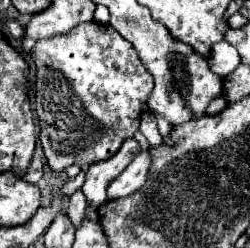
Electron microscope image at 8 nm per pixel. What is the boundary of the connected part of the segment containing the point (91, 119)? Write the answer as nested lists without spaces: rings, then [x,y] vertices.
[[[89,21],[69,33],[41,39],[33,47],[33,61],[37,67],[39,141],[53,171],[63,171],[75,163],[105,161],[139,129],[141,103],[147,101],[153,79],[137,61],[129,41],[109,25]]]

